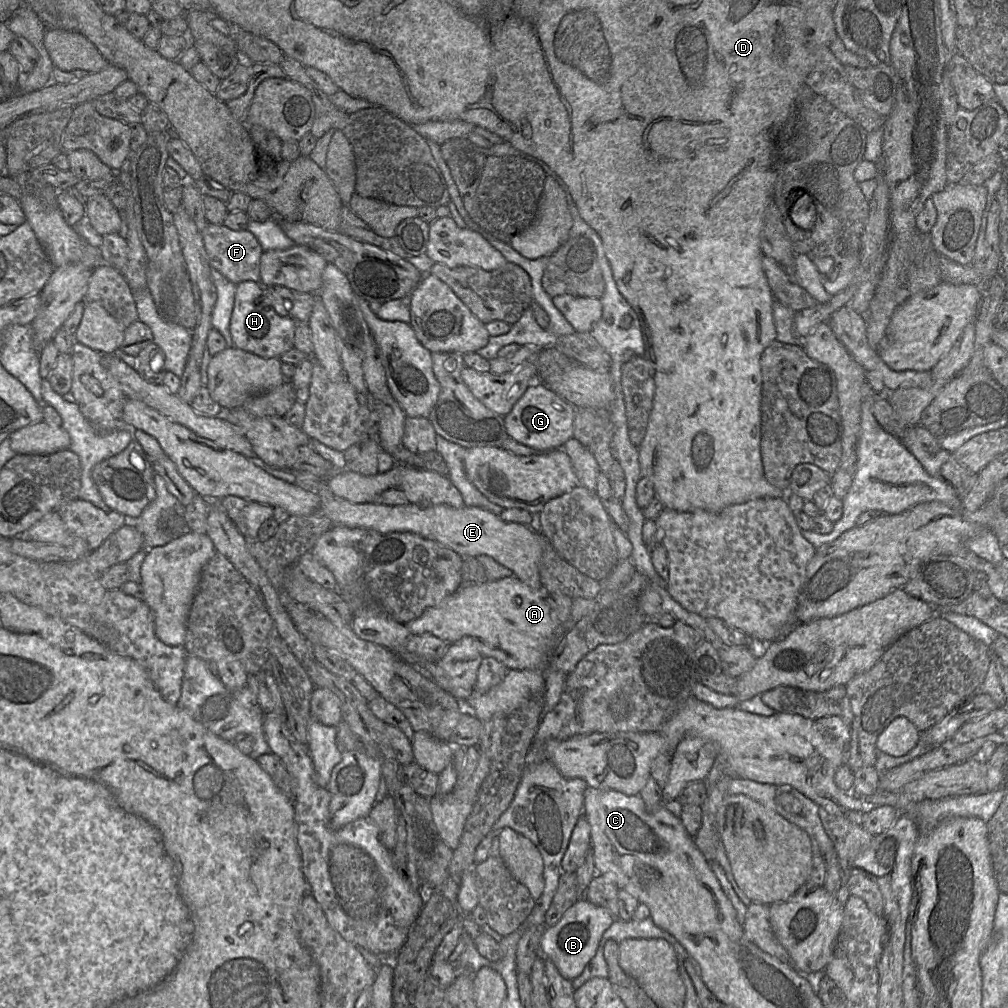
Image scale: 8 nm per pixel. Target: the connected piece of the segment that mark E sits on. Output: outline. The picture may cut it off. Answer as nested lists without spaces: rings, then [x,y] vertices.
[[[134,399],[127,400],[123,409],[123,420],[157,439],[165,454],[177,466],[181,476],[198,495],[209,500],[237,496],[272,507],[281,507],[290,515],[308,516],[321,513],[330,520],[332,526],[364,528],[380,533],[417,534],[453,549],[461,557],[489,556],[510,569],[513,576],[528,586],[534,589],[543,587],[539,563],[548,540],[541,532],[534,531],[526,525],[505,522],[500,516],[478,507],[453,508],[447,505],[422,506],[413,503],[390,506],[374,502],[356,504],[335,497],[328,487],[319,491],[307,491],[296,484],[268,474],[250,457],[203,438],[186,426],[173,422],[155,409]]]

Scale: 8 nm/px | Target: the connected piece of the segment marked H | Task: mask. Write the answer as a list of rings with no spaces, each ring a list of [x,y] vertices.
[[[243,281],[236,285],[234,307],[230,320],[233,346],[264,358],[279,358],[294,348],[297,322],[291,316],[276,313],[266,298],[264,286],[255,281]]]

